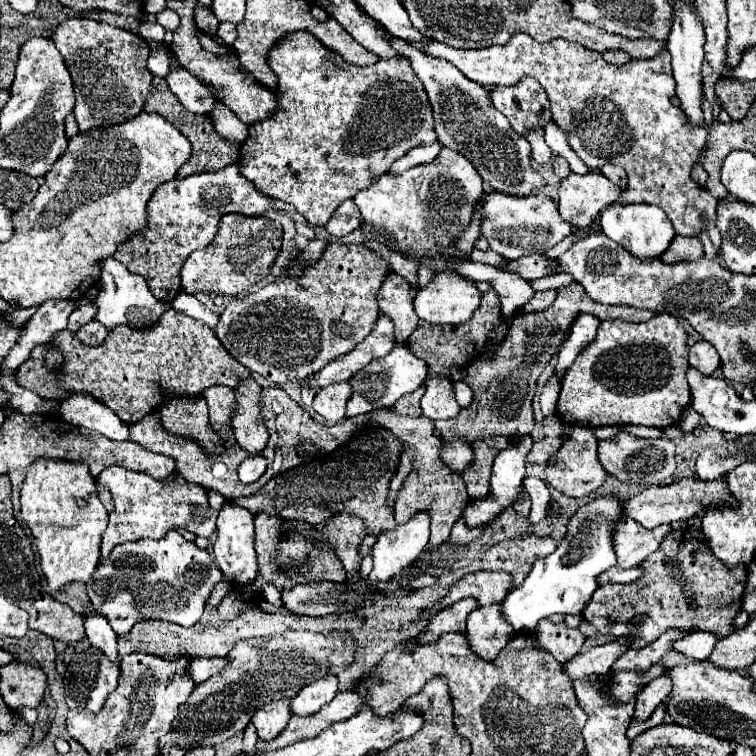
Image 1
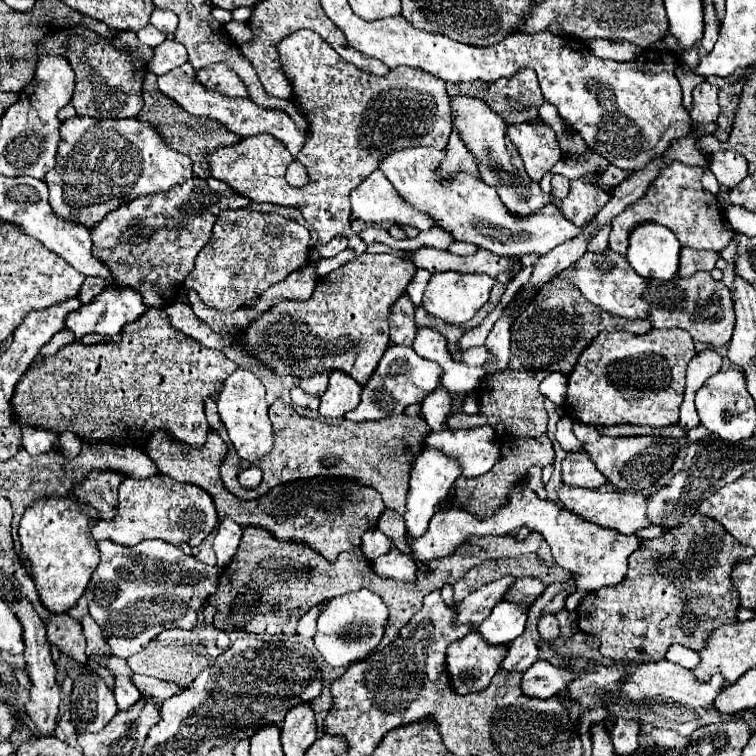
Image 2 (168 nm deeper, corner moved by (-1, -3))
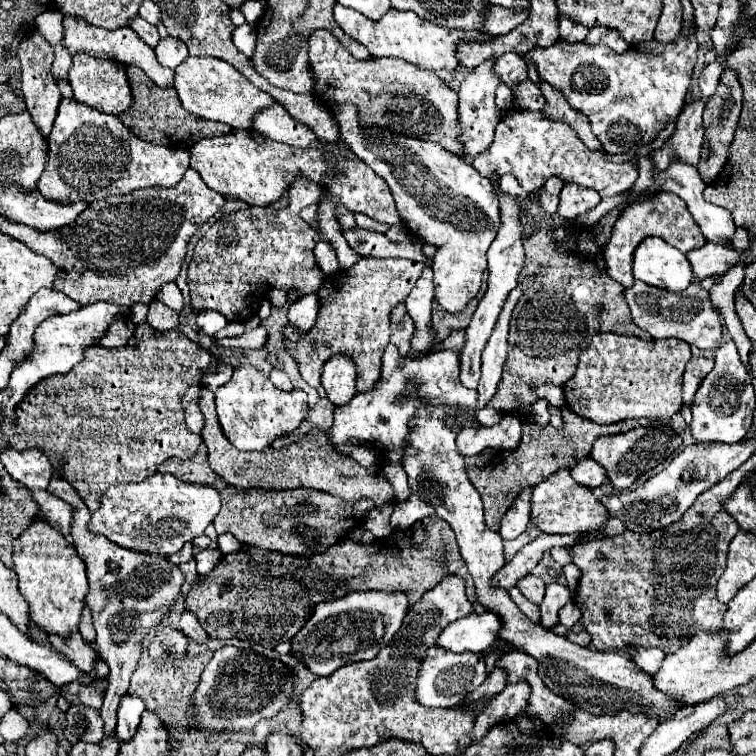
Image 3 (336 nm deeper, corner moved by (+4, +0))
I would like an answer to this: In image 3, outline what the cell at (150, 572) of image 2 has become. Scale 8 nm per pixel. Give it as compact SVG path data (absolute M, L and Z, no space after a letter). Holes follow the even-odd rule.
M56 472L48 484L48 492L66 500L74 506L74 522L72 522L72 538L80 558L86 562L88 572L88 594L84 604L90 608L96 628L96 650L102 660L108 664L110 686L104 696L104 704L100 714L104 718L104 732L112 734L116 728L116 708L120 698L128 692L130 676L140 660L140 642L150 632L150 628L158 626L172 614L172 606L182 592L184 586L184 572L170 562L164 554L148 554L122 548L108 538L92 534L86 528L86 506L80 500L78 492Z

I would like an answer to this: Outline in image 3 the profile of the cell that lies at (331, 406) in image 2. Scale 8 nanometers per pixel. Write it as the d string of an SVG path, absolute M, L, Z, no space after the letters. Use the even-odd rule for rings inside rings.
M332 356L322 370L322 386L326 398L334 406L348 404L356 394L356 366L348 356Z

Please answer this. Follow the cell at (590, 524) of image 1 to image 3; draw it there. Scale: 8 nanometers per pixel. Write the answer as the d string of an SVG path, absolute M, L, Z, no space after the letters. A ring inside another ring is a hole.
M486 610L482 614L472 612L468 618L462 618L450 626L446 626L446 630L440 634L438 638L438 646L450 650L450 652L484 652L486 648L494 646L494 642L498 640L502 628L502 618L498 614L494 614L492 610Z

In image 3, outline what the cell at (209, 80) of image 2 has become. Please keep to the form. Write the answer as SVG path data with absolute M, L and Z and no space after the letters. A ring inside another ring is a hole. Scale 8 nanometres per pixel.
M188 56L178 68L174 78L174 88L180 96L182 106L200 118L206 120L218 120L230 124L234 130L248 130L252 116L270 106L274 100L270 94L258 90L252 82L248 82L232 64L226 64L220 58L212 56Z

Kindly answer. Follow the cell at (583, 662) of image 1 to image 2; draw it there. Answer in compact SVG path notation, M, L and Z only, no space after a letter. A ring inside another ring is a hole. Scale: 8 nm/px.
M539 659L523 673L521 689L523 689L523 695L527 697L551 699L555 693L565 689L567 683L573 679L575 679L575 671L567 671Z

